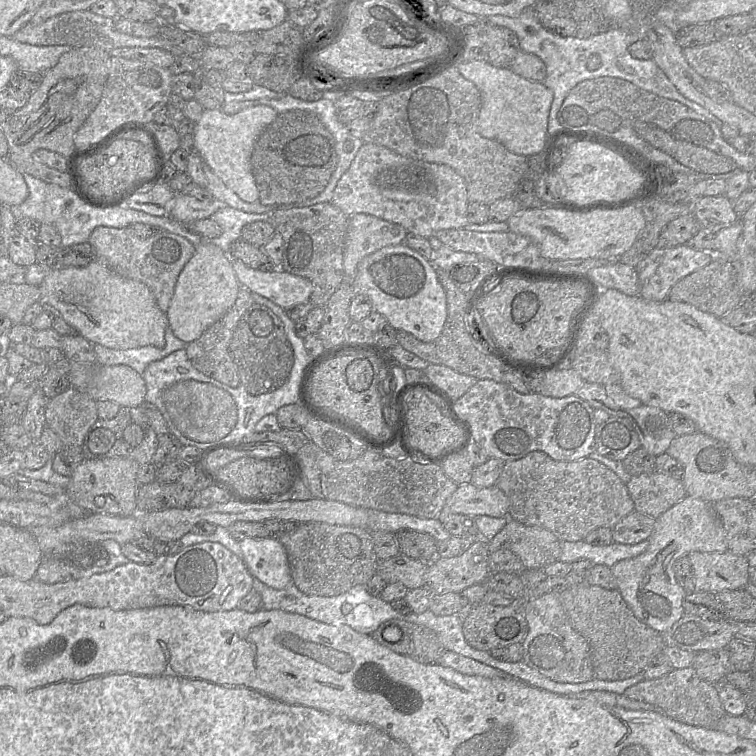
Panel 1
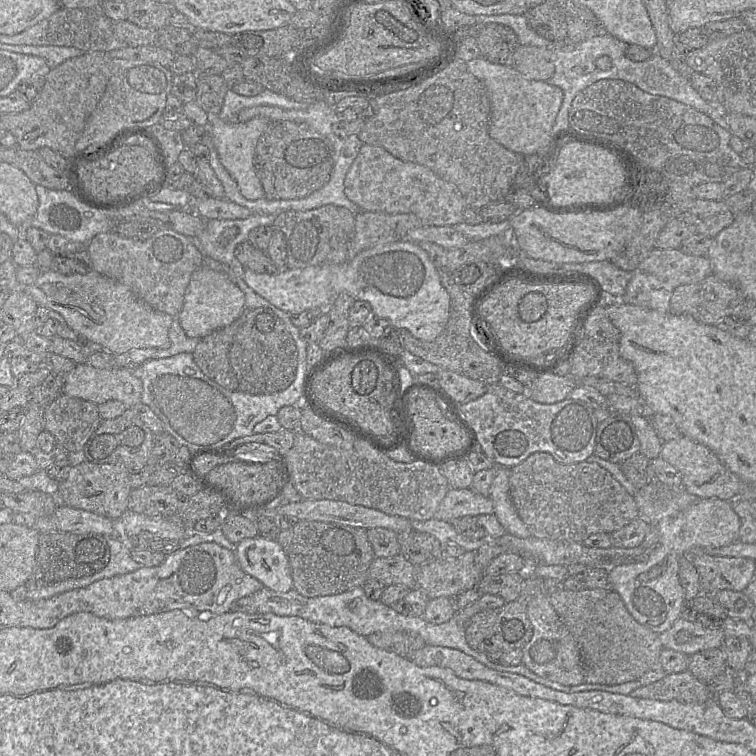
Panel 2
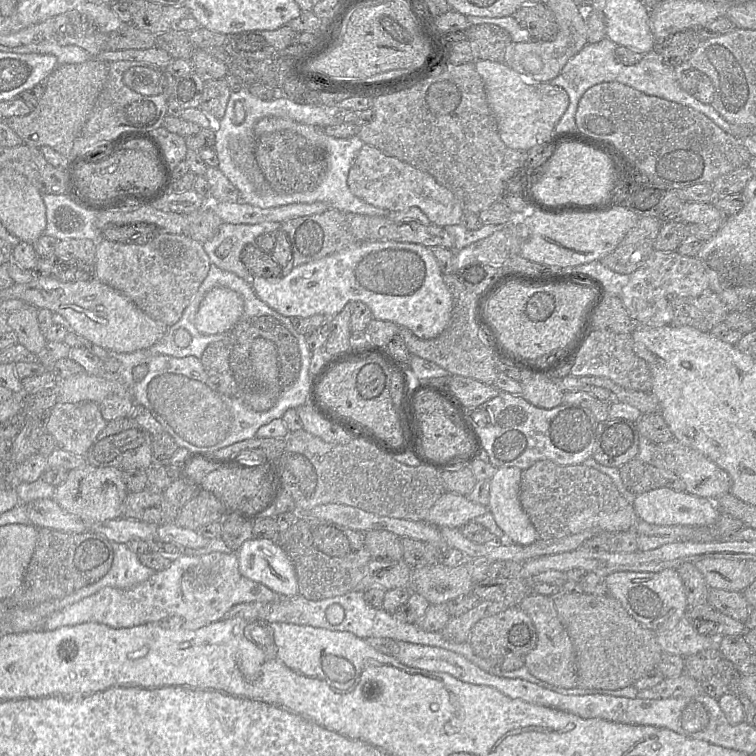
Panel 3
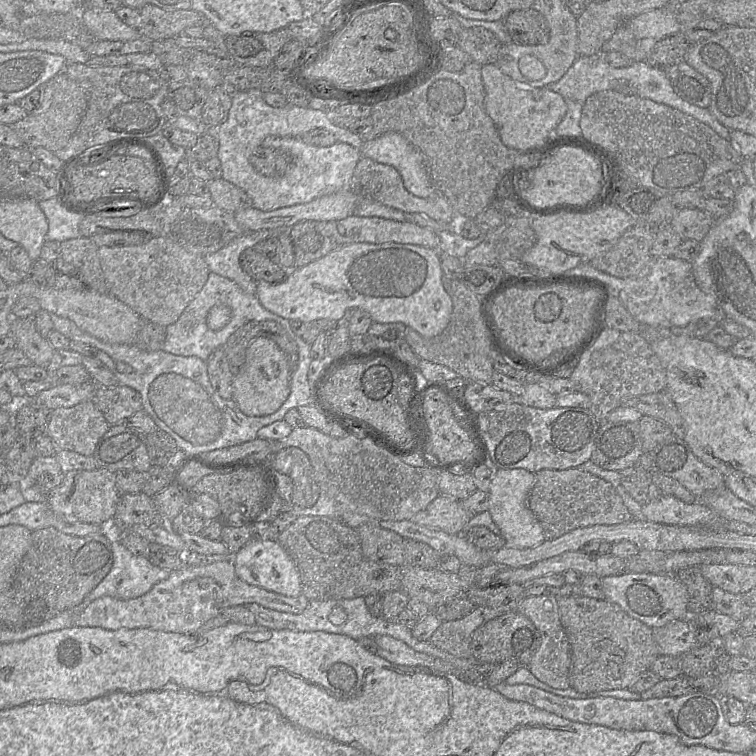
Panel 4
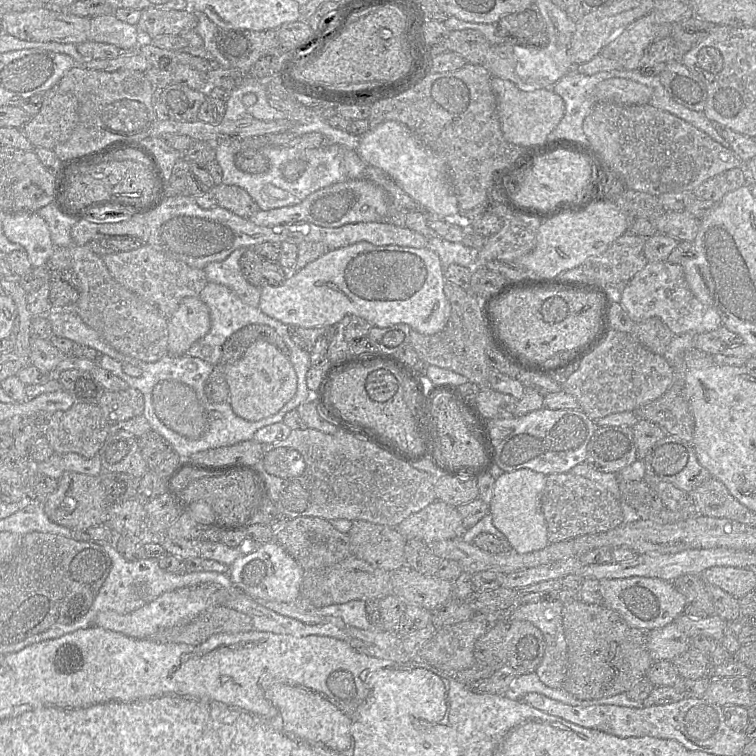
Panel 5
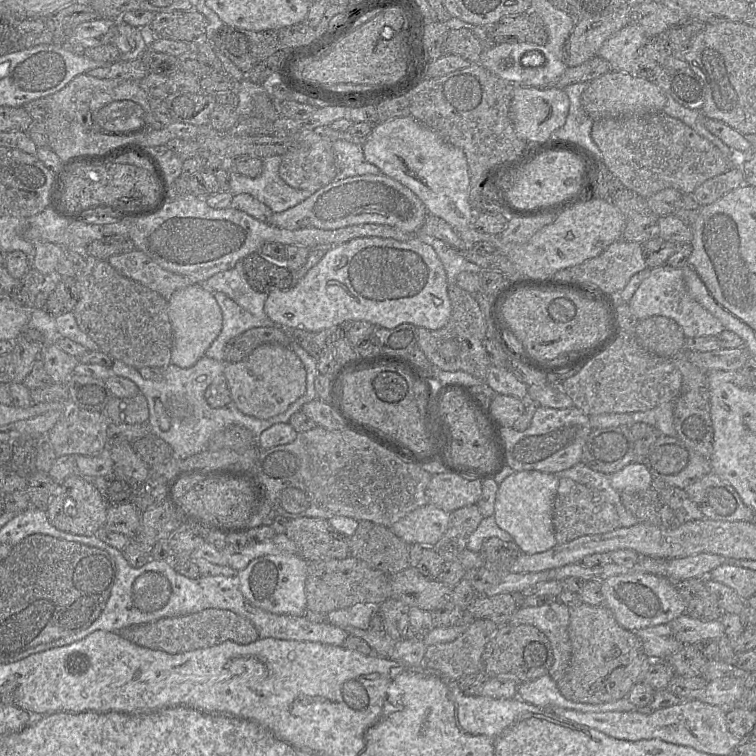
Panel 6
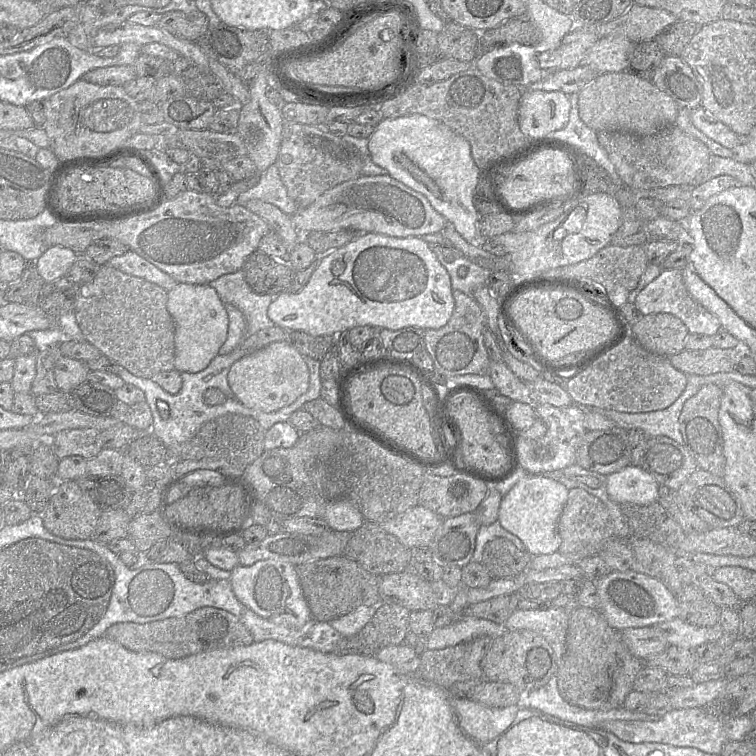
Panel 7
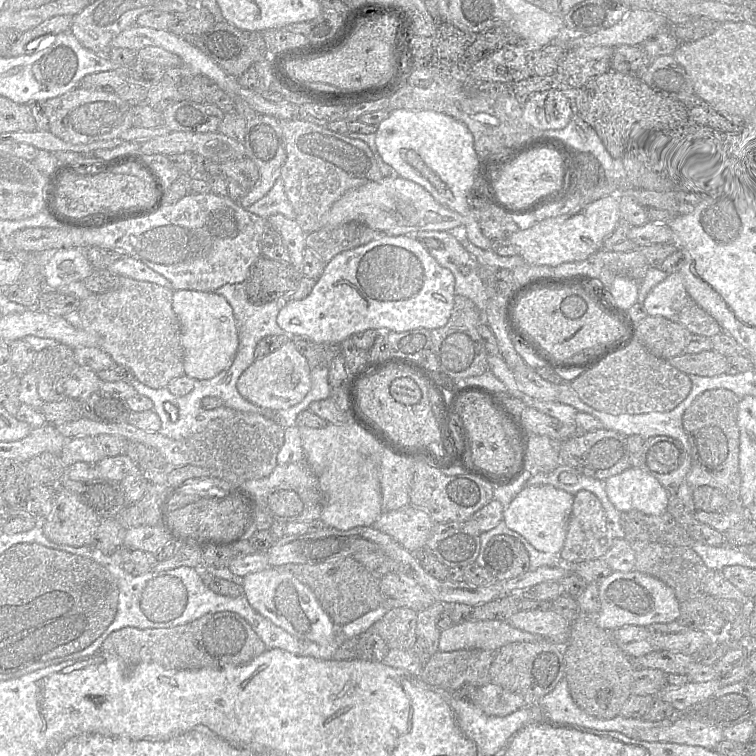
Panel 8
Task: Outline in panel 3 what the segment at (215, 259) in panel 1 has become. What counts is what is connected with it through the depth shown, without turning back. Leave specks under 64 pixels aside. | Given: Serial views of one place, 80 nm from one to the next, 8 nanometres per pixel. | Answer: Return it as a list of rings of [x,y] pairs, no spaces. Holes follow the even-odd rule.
[[[216,287],[202,300],[195,317],[195,327],[204,335],[229,334],[239,322],[244,300],[235,291]]]

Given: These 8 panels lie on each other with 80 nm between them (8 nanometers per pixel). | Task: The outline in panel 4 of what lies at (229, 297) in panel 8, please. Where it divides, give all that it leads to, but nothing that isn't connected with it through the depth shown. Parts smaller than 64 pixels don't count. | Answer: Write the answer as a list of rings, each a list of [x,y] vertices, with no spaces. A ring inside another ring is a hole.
[[[276,229],[245,232],[219,251],[205,255],[205,262],[211,272],[233,281],[244,292],[256,295],[257,282],[242,269],[240,255],[258,242],[275,237],[275,232]]]

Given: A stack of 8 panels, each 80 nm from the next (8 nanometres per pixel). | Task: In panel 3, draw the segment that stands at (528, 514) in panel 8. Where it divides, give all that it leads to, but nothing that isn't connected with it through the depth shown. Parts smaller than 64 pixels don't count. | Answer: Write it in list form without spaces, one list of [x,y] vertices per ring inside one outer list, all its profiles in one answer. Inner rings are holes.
[[[496,467],[490,480],[488,511],[505,534],[508,542],[530,545],[539,538],[520,499],[522,470],[518,467]]]

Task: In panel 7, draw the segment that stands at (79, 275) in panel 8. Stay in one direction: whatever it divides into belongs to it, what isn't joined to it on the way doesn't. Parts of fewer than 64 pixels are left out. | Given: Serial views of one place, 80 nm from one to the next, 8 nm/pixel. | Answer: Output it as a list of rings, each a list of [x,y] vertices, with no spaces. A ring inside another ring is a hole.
[[[63,246],[49,247],[33,264],[45,283],[64,277],[78,257]]]

